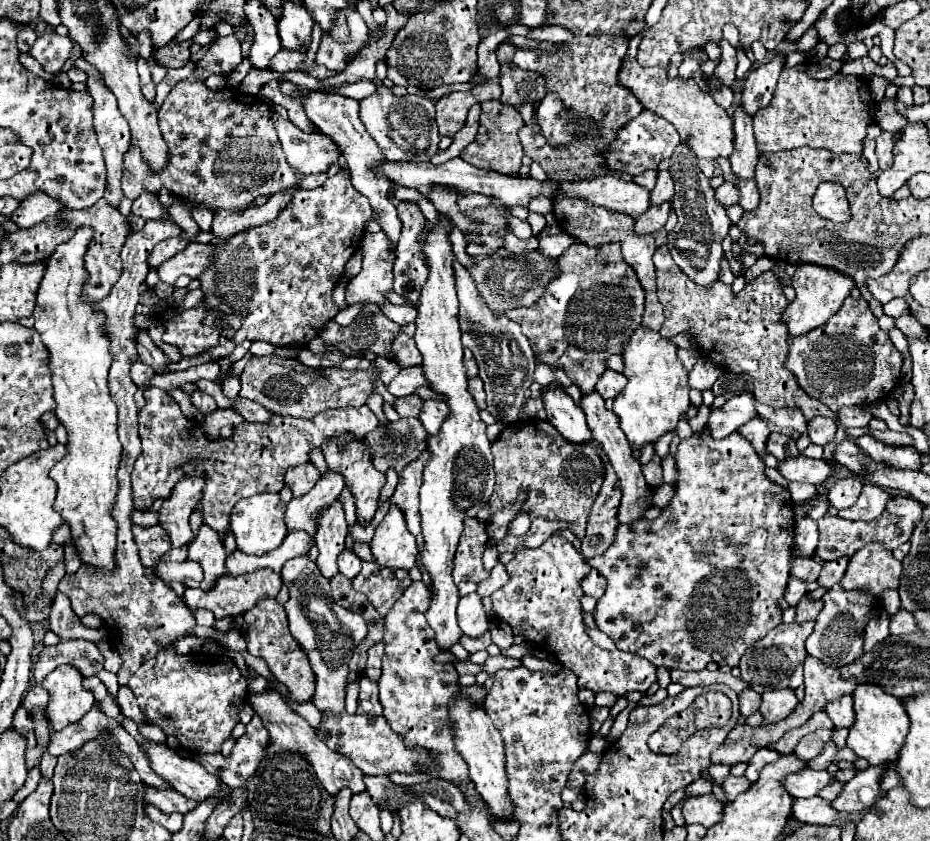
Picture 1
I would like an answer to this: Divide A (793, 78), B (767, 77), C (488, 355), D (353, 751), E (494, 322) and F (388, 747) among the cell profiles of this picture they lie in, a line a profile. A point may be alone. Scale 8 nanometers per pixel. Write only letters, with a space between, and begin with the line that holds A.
A
B
C E
D F

